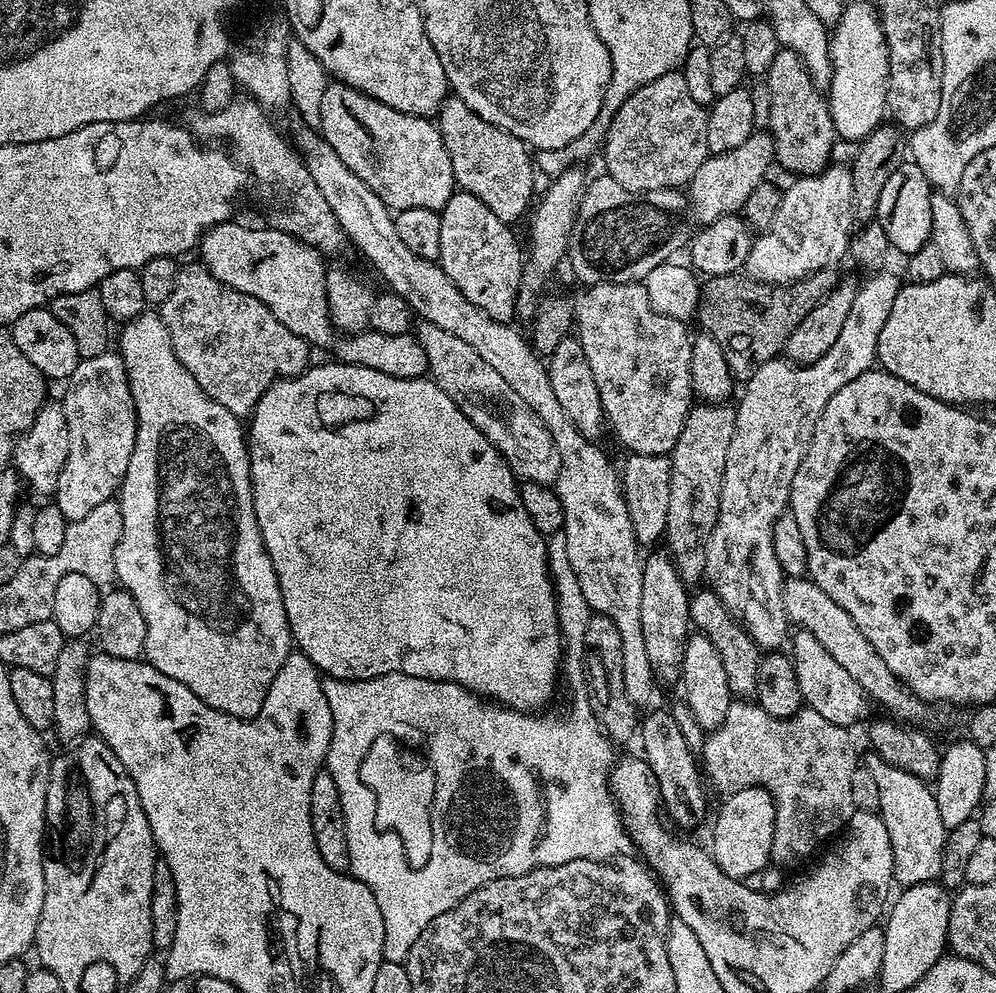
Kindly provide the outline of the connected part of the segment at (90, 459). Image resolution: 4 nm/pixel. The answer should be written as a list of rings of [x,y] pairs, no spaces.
[[[112,350],[98,354],[98,358],[81,360],[66,387],[62,403],[70,430],[70,454],[58,478],[54,502],[71,522],[86,518],[94,506],[102,506],[119,493],[130,454],[134,454],[136,407],[124,359]]]

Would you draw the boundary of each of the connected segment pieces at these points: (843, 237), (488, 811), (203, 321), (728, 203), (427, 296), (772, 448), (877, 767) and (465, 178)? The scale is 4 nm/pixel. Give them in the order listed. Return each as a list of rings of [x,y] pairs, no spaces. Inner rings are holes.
[[[829,166],[817,176],[801,176],[793,179],[789,188],[783,189],[778,206],[778,214],[774,214],[774,222],[763,229],[765,232],[755,237],[748,255],[746,272],[751,279],[760,280],[763,284],[791,284],[803,276],[809,276],[823,268],[839,265],[839,260],[849,255],[849,243],[854,235],[854,213],[851,186],[851,170],[848,166],[835,168]]]
[[[401,672],[382,674],[378,678],[370,678],[369,680],[339,680],[333,676],[324,676],[322,690],[326,694],[326,702],[330,702],[330,714],[332,715],[332,737],[328,747],[326,770],[330,774],[330,778],[334,778],[334,786],[338,786],[338,798],[342,802],[342,818],[346,822],[348,849],[350,850],[351,875],[368,887],[370,894],[374,894],[374,902],[378,902],[378,910],[382,910],[385,960],[404,964],[418,934],[422,934],[422,930],[426,930],[426,926],[430,926],[430,922],[434,918],[438,918],[438,914],[455,908],[456,885],[454,882],[460,882],[460,856],[464,856],[464,852],[460,852],[460,848],[472,848],[472,852],[476,852],[476,836],[484,836],[484,852],[504,852],[504,860],[500,860],[500,856],[496,856],[496,872],[492,872],[492,864],[488,864],[488,868],[484,868],[484,872],[488,872],[488,876],[492,880],[500,878],[500,864],[504,864],[504,868],[508,868],[510,875],[521,876],[535,868],[558,866],[562,862],[574,862],[575,860],[608,862],[629,851],[630,841],[628,833],[624,831],[624,821],[617,809],[615,800],[612,799],[612,791],[608,789],[608,773],[612,771],[614,763],[614,755],[612,756],[614,744],[600,731],[600,723],[594,718],[592,707],[588,704],[587,691],[580,690],[580,693],[573,698],[572,713],[569,716],[555,720],[552,716],[525,714],[516,712],[513,708],[489,702],[454,682],[414,678],[410,674],[402,674]],[[395,724],[409,724],[412,728],[421,728],[428,735],[428,744],[432,747],[430,760],[436,769],[436,793],[432,799],[432,856],[420,868],[412,868],[406,862],[402,862],[397,853],[396,857],[394,853],[388,852],[393,844],[391,839],[388,839],[389,841],[372,840],[374,824],[370,819],[370,793],[360,777],[360,767],[362,766],[362,758],[366,758],[366,750],[372,745],[374,738],[385,735],[386,730],[392,730]],[[448,886],[452,886],[452,900],[448,900],[448,904],[440,904],[440,888],[448,888]],[[386,904],[420,904],[420,908],[386,908]]]
[[[203,263],[188,264],[177,267],[174,290],[164,304],[159,305],[160,321],[170,334],[170,342],[174,346],[174,354],[186,370],[202,386],[202,390],[218,406],[226,406],[230,414],[241,418],[251,417],[256,404],[266,394],[266,390],[275,382],[290,376],[297,376],[309,367],[308,352],[310,346],[294,330],[282,326],[278,318],[258,298],[250,294],[242,294],[214,278],[208,273]]]
[[[764,130],[753,132],[750,138],[746,138],[746,142],[734,146],[734,150],[710,154],[706,158],[706,162],[702,162],[702,166],[698,166],[698,174],[694,174],[692,181],[686,185],[686,208],[691,219],[693,216],[698,222],[697,225],[703,226],[723,216],[737,215],[741,211],[739,208],[747,209],[750,194],[758,185],[765,183],[766,177],[764,175],[767,174],[768,167],[773,167],[775,159],[774,142],[771,135]]]
[[[308,126],[301,129],[296,140],[294,139],[295,147],[303,157],[304,165],[310,170],[310,178],[314,178],[314,186],[318,186],[322,198],[326,198],[326,206],[330,206],[334,218],[340,223],[340,228],[350,244],[352,240],[353,246],[372,263],[373,270],[388,283],[385,285],[398,293],[421,321],[446,330],[446,334],[454,334],[454,338],[462,338],[462,342],[478,350],[480,357],[488,365],[494,366],[494,370],[498,370],[498,375],[504,381],[510,382],[510,390],[514,390],[514,394],[518,394],[518,398],[522,398],[522,402],[526,402],[526,406],[534,410],[534,414],[544,423],[546,430],[550,430],[550,438],[556,447],[555,459],[560,466],[560,474],[556,477],[554,487],[564,511],[562,531],[566,534],[566,551],[570,557],[570,566],[574,566],[574,574],[578,574],[578,586],[582,586],[582,595],[592,607],[593,613],[610,618],[610,622],[614,622],[614,626],[618,628],[618,635],[622,640],[622,686],[626,686],[626,698],[630,698],[630,702],[635,704],[637,709],[647,709],[651,705],[648,703],[656,696],[658,685],[653,671],[650,670],[650,658],[646,655],[642,634],[642,552],[636,542],[630,514],[626,510],[617,465],[614,466],[608,461],[608,456],[599,448],[599,443],[587,440],[573,426],[570,418],[566,418],[566,410],[562,410],[554,389],[550,387],[545,361],[531,343],[525,337],[523,340],[511,328],[511,323],[495,320],[490,318],[490,314],[478,310],[478,306],[474,306],[474,302],[470,302],[470,298],[466,298],[462,290],[458,290],[458,286],[450,282],[450,278],[437,261],[423,260],[418,258],[418,254],[412,253],[402,243],[402,238],[398,238],[395,219],[390,215],[390,210],[382,202],[382,198],[378,198],[378,194],[374,194],[374,190],[370,190],[370,186],[366,186],[366,182],[362,182],[362,178],[358,178],[358,174],[354,174],[354,170],[350,170],[350,166],[346,166],[342,158],[338,158],[338,154],[334,154],[334,150],[324,141],[319,131]]]
[[[875,271],[876,274],[865,284],[861,283],[857,287],[850,314],[842,326],[842,334],[838,334],[834,346],[830,346],[822,358],[812,364],[794,364],[787,358],[777,358],[758,366],[758,370],[743,385],[740,404],[735,405],[736,429],[726,454],[726,474],[722,482],[718,522],[706,546],[704,574],[707,587],[716,592],[718,598],[722,598],[722,606],[726,606],[726,610],[762,650],[783,649],[790,636],[790,621],[784,613],[782,602],[786,577],[774,554],[774,522],[778,522],[780,515],[789,507],[794,474],[798,474],[798,466],[802,466],[802,458],[812,441],[814,426],[818,418],[822,418],[822,410],[826,410],[826,402],[830,402],[830,398],[834,398],[834,394],[838,394],[846,382],[854,382],[858,374],[869,371],[877,363],[878,334],[882,326],[886,326],[890,306],[894,306],[894,298],[902,287],[894,273],[880,271]]]
[[[869,751],[868,757],[863,757],[862,764],[870,770],[870,774],[874,774],[874,782],[878,782],[878,814],[882,818],[882,822],[886,822],[886,834],[890,834],[890,850],[892,851],[892,879],[897,885],[904,888],[912,887],[920,883],[933,883],[940,875],[940,867],[942,866],[942,850],[944,849],[944,837],[946,829],[942,822],[942,817],[938,812],[938,802],[935,800],[935,791],[925,781],[920,780],[914,774],[906,774],[906,770],[898,770],[898,766],[890,766],[885,760],[878,755],[877,752]]]
[[[455,98],[445,99],[438,113],[438,127],[446,154],[450,154],[457,189],[474,194],[474,198],[490,206],[490,210],[494,210],[504,224],[515,225],[515,220],[524,211],[524,215],[529,211],[533,199],[534,160],[528,145],[514,134],[478,118],[478,114],[474,114],[466,102]]]

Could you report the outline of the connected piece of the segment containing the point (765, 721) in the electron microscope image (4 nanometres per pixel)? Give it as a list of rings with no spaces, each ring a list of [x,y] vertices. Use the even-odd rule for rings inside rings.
[[[748,698],[733,699],[730,710],[726,710],[726,718],[722,718],[722,726],[705,735],[702,768],[713,789],[716,787],[720,794],[727,794],[747,788],[765,788],[770,798],[774,798],[773,865],[785,866],[810,855],[819,840],[835,837],[857,811],[850,795],[850,782],[858,766],[858,756],[856,760],[856,748],[848,735],[849,729],[826,722],[822,714],[814,714],[814,710],[806,706],[790,718],[774,718],[774,714],[766,714],[760,704]]]

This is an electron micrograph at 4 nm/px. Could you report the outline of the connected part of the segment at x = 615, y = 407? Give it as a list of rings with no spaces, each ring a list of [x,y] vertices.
[[[640,282],[594,284],[583,291],[574,300],[574,332],[594,373],[607,427],[616,431],[621,446],[628,448],[629,453],[668,456],[678,442],[678,434],[682,434],[688,410],[694,403],[690,368],[693,337],[684,329],[687,328],[685,321],[658,314]]]

